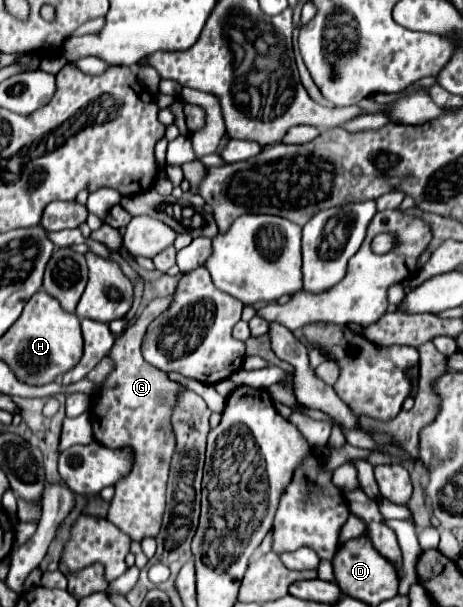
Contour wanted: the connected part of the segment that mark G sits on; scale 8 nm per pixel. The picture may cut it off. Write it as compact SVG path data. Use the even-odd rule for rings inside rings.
M166 295L166 297L158 297L154 301L150 301L150 305L142 311L142 315L138 317L136 325L128 327L114 343L112 351L110 351L110 359L116 363L116 369L110 373L110 377L104 383L104 389L94 395L92 399L92 411L90 417L92 421L92 429L94 429L94 439L110 449L132 449L134 453L134 465L130 469L130 473L126 475L126 479L120 479L116 483L116 493L110 501L108 507L108 521L114 523L118 529L122 529L130 539L134 541L142 541L146 537L156 537L162 525L162 515L164 515L164 493L166 493L166 481L168 481L168 467L170 467L170 459L176 447L174 441L174 433L172 433L172 425L170 425L170 415L172 415L172 407L176 405L176 395L184 391L184 387L180 387L178 383L170 381L168 375L152 365L148 365L140 353L140 345L142 345L142 337L148 329L148 325L164 311L168 309L168 305L172 303L174 295Z

